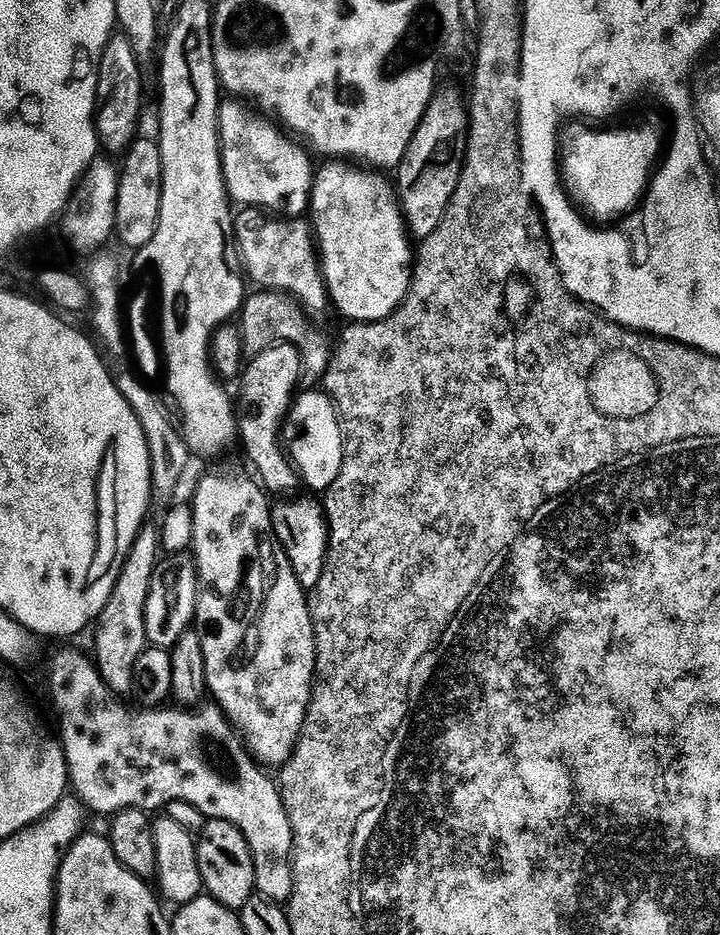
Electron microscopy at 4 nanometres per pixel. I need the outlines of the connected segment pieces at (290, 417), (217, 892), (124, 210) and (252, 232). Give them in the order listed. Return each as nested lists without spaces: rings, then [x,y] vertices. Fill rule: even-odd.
[[[323,390],[302,392],[293,399],[288,415],[284,419],[282,445],[303,487],[313,488],[313,490],[308,489],[313,493],[324,494],[342,470],[344,435],[340,429],[340,419],[332,404],[331,396]]]
[[[228,820],[203,821],[204,829],[196,840],[196,853],[198,854],[198,870],[202,874],[204,892],[218,901],[224,908],[241,910],[246,902],[256,892],[256,879],[254,878],[254,858],[250,854],[250,846],[238,830]]]
[[[137,138],[123,153],[119,169],[120,185],[117,192],[117,218],[115,239],[121,240],[131,250],[144,248],[158,230],[158,218],[162,206],[162,154],[155,139]]]
[[[241,207],[239,209],[240,213],[236,216],[236,244],[240,247],[240,256],[244,259],[244,268],[248,271],[247,279],[257,285],[255,286],[260,290],[271,290],[274,292],[287,293],[288,296],[293,298],[297,304],[304,310],[309,317],[314,318],[314,316],[320,316],[324,311],[329,311],[330,301],[328,299],[328,290],[324,282],[323,273],[320,271],[320,262],[318,259],[318,253],[316,251],[316,241],[314,239],[314,233],[312,230],[311,223],[304,218],[281,218],[275,214],[269,214],[257,207]]]

